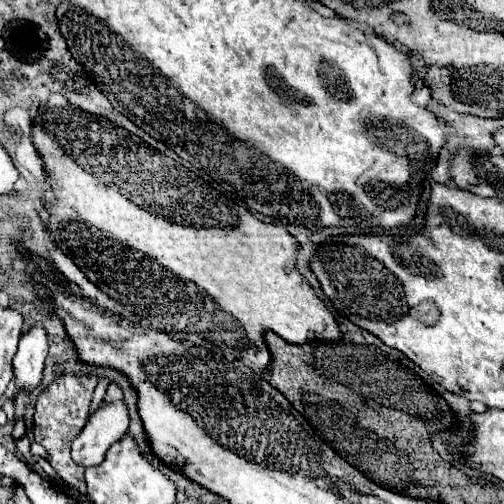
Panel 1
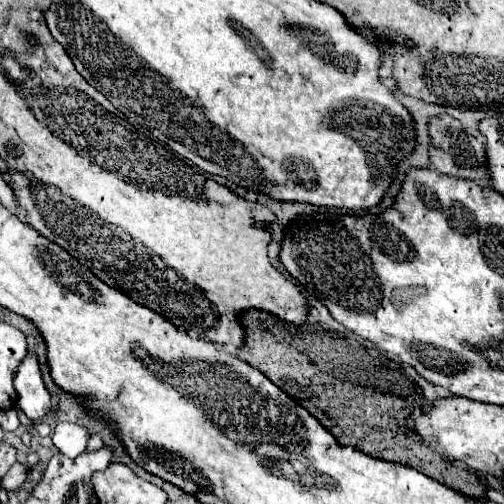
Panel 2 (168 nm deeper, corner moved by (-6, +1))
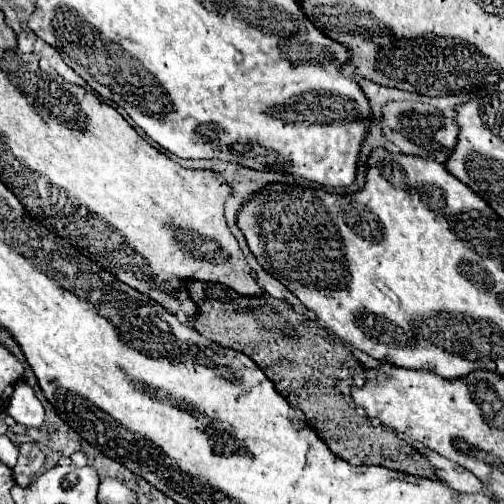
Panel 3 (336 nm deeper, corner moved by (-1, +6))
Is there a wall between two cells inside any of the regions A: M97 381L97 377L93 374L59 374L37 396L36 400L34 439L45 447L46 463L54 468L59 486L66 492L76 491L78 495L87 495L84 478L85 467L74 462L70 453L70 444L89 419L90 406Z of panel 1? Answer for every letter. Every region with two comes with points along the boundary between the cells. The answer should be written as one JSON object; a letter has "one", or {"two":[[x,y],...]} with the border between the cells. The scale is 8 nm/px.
{"A":"one"}

